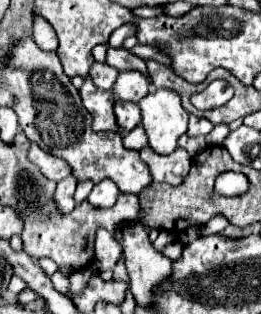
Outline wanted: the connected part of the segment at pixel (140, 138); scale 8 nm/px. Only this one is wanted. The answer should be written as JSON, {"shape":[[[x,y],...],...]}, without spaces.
{"shape":[[[138,124],[130,134],[124,134],[122,142],[124,142],[124,146],[128,150],[142,150],[142,148],[146,148],[148,142],[146,142],[146,132],[144,132],[142,124]]]}

